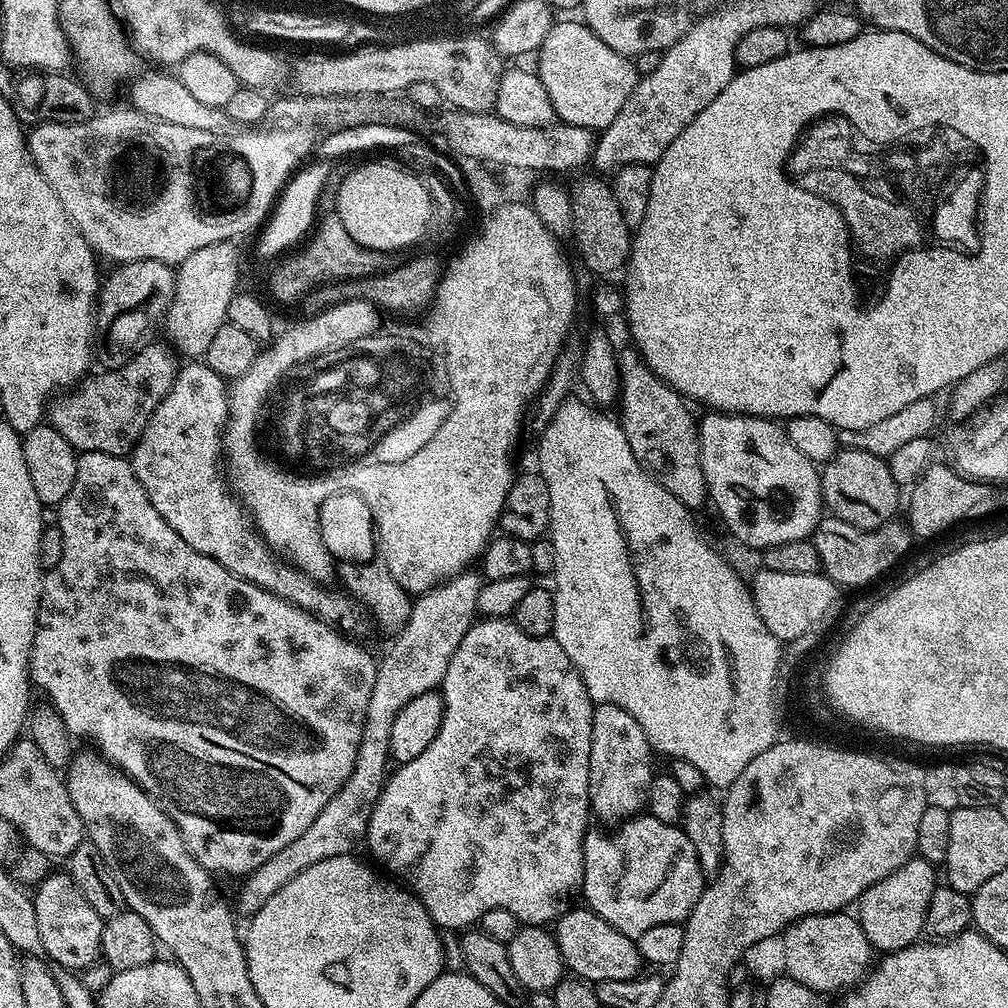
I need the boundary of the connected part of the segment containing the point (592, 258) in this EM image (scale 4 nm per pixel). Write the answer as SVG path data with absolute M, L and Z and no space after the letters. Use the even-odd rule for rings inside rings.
M592 176L570 188L572 213L576 219L574 240L580 243L584 264L594 275L612 276L619 268L621 271L631 257L633 233L626 226L626 218L622 218L622 210L618 206L618 198L614 198L611 183L607 179Z

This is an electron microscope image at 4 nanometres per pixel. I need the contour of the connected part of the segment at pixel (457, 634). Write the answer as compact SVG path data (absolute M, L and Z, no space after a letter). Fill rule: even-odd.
M465 570L459 572L457 576L453 576L451 580L446 580L436 588L431 588L430 591L415 597L412 613L406 626L393 639L396 641L389 646L388 653L382 658L379 657L374 678L374 690L370 690L370 702L366 706L362 738L358 746L358 754L354 758L354 766L350 770L350 778L346 778L340 791L334 794L334 798L330 798L326 802L326 806L318 814L318 818L314 818L314 822L310 822L310 826L306 826L306 830L302 830L302 834L298 834L298 838L294 838L294 842L290 842L290 846L282 846L282 850L278 850L278 854L266 858L266 862L262 862L262 866L258 866L243 877L241 884L244 885L240 888L240 897L237 898L235 907L238 912L238 907L240 907L244 918L255 916L258 910L262 910L262 906L266 906L266 902L270 902L270 898L274 898L274 894L278 894L278 890L282 890L282 886L286 886L286 882L290 882L298 874L302 874L302 870L314 866L314 862L346 856L357 851L356 843L359 840L361 843L365 839L368 823L372 817L372 809L376 801L380 799L380 791L383 790L386 777L390 772L390 767L388 768L390 730L394 726L394 718L398 718L398 710L402 710L402 706L406 706L406 702L414 702L414 698L418 698L418 694L426 694L443 685L444 675L450 666L450 658L454 658L454 650L458 650L462 638L477 619L476 607L478 606L481 583L482 576L479 571Z

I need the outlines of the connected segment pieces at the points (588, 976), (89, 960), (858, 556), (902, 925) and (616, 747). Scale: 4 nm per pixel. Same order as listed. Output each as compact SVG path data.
M576 906L564 913L554 924L554 935L558 942L558 950L564 959L564 967L573 977L585 982L603 982L605 980L634 980L641 975L645 967L640 951L636 949L636 941L631 936L622 934L614 926L610 926L587 906Z
M67 871L55 872L40 881L32 896L38 932L44 947L43 955L52 964L61 964L71 970L85 970L101 959L100 947L105 917L99 916L94 906L90 906L90 902L82 898Z
M823 517L812 535L823 573L842 588L858 588L876 581L909 552L914 541L912 530L903 521L898 521L888 521L875 530L861 530L836 517Z
M913 858L862 893L858 901L858 919L868 943L877 953L897 952L921 939L930 898L938 887L936 872L930 862Z
M612 703L599 704L592 714L592 745L590 746L590 786L588 798L593 817L605 820L611 826L619 826L631 821L637 814L643 813L648 799L648 787L654 775L652 769L654 749L649 744L642 726L632 714Z

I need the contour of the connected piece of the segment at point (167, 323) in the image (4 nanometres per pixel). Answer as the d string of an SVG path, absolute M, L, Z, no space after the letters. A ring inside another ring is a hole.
M232 242L202 246L202 250L194 250L194 254L175 269L175 288L167 301L168 313L164 322L162 318L162 328L168 331L167 339L181 357L203 357L210 342L214 342L214 334L218 334L228 319L230 300L238 292L236 283L240 280L240 256L236 246Z

